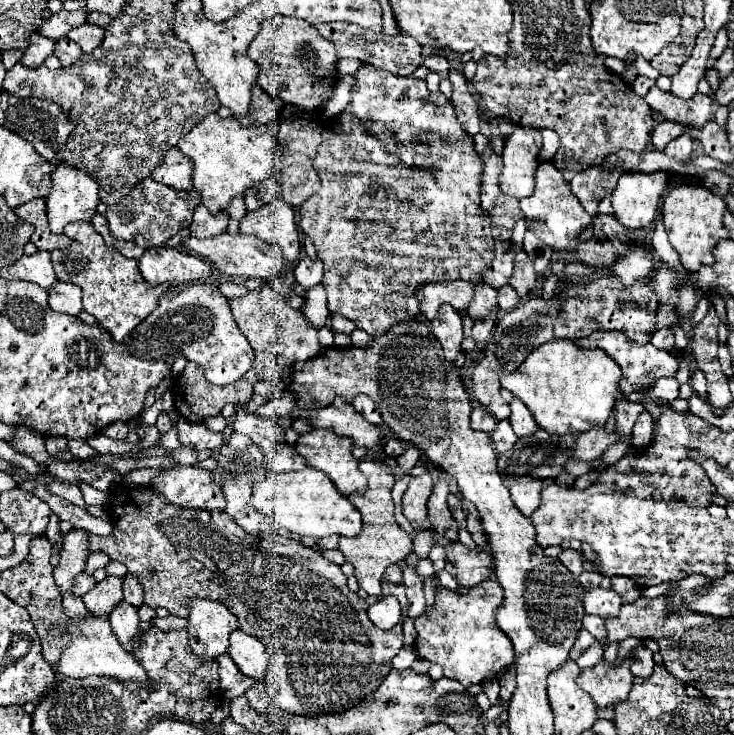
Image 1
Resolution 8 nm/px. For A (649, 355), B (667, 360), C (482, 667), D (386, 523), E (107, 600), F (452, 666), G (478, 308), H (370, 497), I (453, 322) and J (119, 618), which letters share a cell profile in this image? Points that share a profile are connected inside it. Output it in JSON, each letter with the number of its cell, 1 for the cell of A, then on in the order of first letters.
{"A":1,"B":1,"C":2,"D":3,"E":4,"F":2,"G":5,"H":3,"I":6,"J":7}

